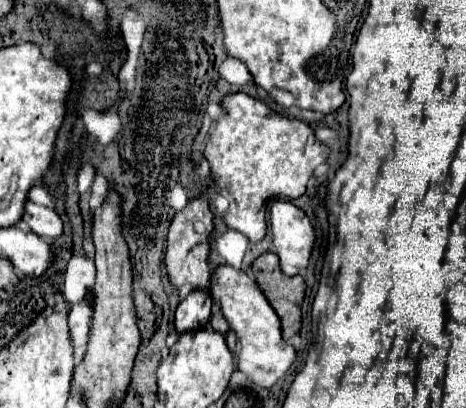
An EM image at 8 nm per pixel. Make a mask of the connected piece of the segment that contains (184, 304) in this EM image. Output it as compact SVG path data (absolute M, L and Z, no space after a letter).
M192 289L176 309L176 329L186 333L206 327L210 321L210 305L212 297L208 289Z

